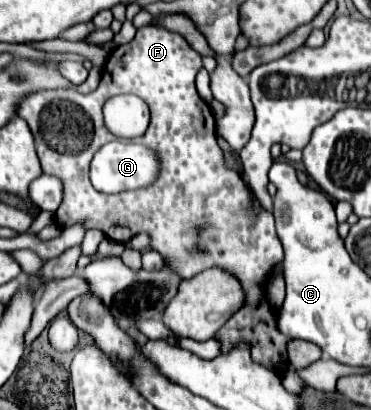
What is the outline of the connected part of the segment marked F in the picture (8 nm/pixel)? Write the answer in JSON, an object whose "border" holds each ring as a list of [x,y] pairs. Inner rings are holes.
{"border":[[[146,25],[138,29],[136,37],[130,43],[112,49],[104,65],[104,77],[96,91],[86,95],[78,93],[76,89],[34,91],[20,99],[16,113],[28,123],[34,135],[42,171],[60,177],[66,185],[64,201],[56,211],[56,223],[60,223],[60,227],[70,227],[78,223],[86,231],[98,229],[114,241],[128,241],[134,235],[146,233],[150,237],[148,249],[158,251],[180,279],[192,279],[210,267],[220,267],[228,271],[240,281],[246,299],[238,313],[228,319],[224,329],[218,329],[214,339],[220,343],[224,355],[244,343],[248,345],[250,355],[256,363],[264,365],[270,371],[280,371],[288,363],[288,343],[292,339],[278,329],[278,315],[266,301],[266,279],[272,275],[272,269],[284,261],[282,243],[274,231],[274,215],[260,205],[258,197],[236,171],[224,167],[222,149],[216,143],[214,115],[208,103],[200,99],[194,85],[196,73],[200,69],[202,57],[190,45],[186,45],[184,37],[180,37],[178,33],[168,33],[158,25]],[[106,93],[108,99],[118,93],[134,93],[144,99],[152,111],[152,121],[146,133],[142,137],[132,139],[134,143],[144,143],[156,149],[164,157],[164,177],[160,177],[160,181],[156,181],[156,185],[150,185],[148,189],[136,189],[118,195],[104,195],[92,189],[92,183],[88,179],[88,161],[106,141],[114,141],[102,117],[102,103],[106,103]]]}

